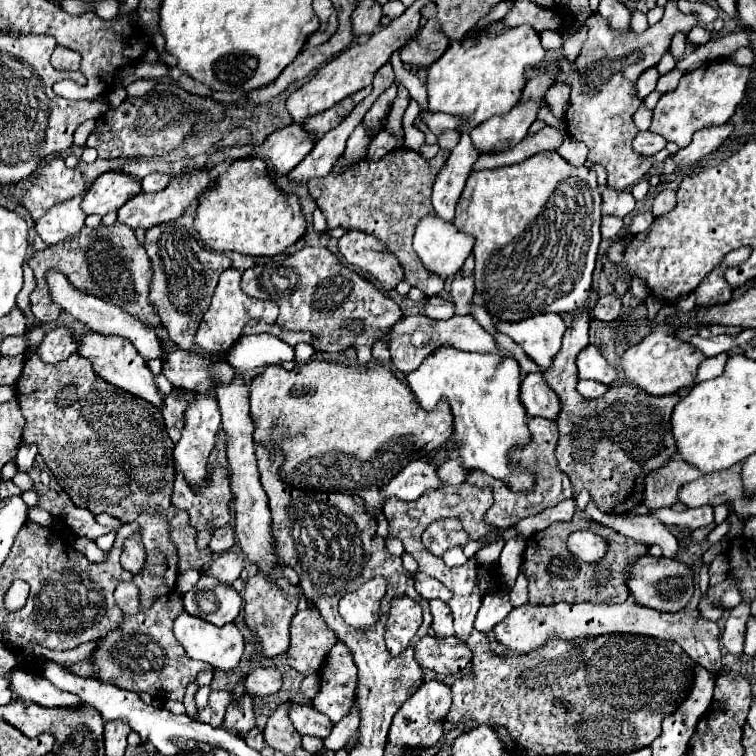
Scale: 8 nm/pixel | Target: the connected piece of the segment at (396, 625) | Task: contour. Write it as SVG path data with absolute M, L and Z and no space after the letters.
M399 596L391 600L385 644L391 656L399 656L409 646L411 638L421 626L421 610L415 600L409 596Z

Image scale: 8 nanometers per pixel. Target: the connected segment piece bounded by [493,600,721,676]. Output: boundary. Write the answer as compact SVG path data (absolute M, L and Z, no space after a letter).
M633 600L623 604L551 604L551 606L531 606L523 604L513 608L505 620L493 628L493 636L507 650L517 654L527 654L545 646L549 640L575 640L575 638L597 638L605 634L643 634L661 640L677 642L699 666L707 668L711 674L721 672L721 646L719 628L715 622L705 622L699 618L697 608L683 608L679 612L659 612L639 606Z

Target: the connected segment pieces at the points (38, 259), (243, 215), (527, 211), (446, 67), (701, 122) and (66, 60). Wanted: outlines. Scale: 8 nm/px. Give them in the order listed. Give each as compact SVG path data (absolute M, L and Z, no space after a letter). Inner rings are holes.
M117 222L113 228L107 228L107 226L101 226L97 230L85 228L79 232L77 238L69 238L65 242L59 242L55 246L35 252L29 258L29 266L33 268L37 278L37 288L31 294L31 310L33 314L37 314L37 320L51 322L61 312L61 306L57 306L51 300L45 284L47 268L57 268L69 278L73 286L81 288L83 292L89 292L105 302L119 304L119 308L127 310L127 314L135 318L143 318L147 326L155 326L155 330L159 330L159 338L163 338L163 350L167 350L167 354L163 354L163 360L167 360L173 342L167 336L163 336L163 326L159 322L159 316L155 316L155 308L151 306L151 300L149 300L151 260L147 258L145 248L135 240L135 234L129 226Z
M241 158L233 160L231 166L215 178L213 186L205 190L199 200L193 226L203 244L215 252L277 256L303 236L305 218L297 196L281 194L271 182L265 162L259 158Z
M539 152L521 164L475 172L467 178L453 224L475 238L475 292L483 294L485 308L495 318L521 322L545 312L573 314L587 304L601 242L601 194L591 168L575 168L557 152ZM535 220L537 232L527 232Z
M499 22L481 30L479 36L451 42L447 52L427 68L429 112L445 112L465 120L459 134L469 134L475 126L495 114L507 114L519 100L525 86L525 68L537 66L545 56L539 34L531 26L507 28Z
M713 60L693 72L683 74L679 86L659 98L657 106L653 108L653 120L649 130L663 136L667 142L675 142L679 148L685 148L697 130L725 124L731 118L737 104L743 100L747 80L749 68L737 66L729 60Z
M57 46L51 54L51 64L57 70L79 70L79 62L79 54L75 54L75 50L67 50L65 46Z

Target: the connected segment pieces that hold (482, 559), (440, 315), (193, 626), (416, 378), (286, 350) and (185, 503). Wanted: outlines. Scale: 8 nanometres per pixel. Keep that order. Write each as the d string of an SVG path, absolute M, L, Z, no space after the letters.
M500 540L499 542L490 544L489 546L482 548L477 553L476 558L478 563L481 566L485 566L485 565L498 561L504 545L505 545L504 540Z
M427 296L425 302L423 302L423 314L427 318L433 318L433 320L451 318L455 314L453 312L453 302L449 302L441 296Z
M181 612L173 622L173 632L175 632L175 638L179 640L179 644L185 648L185 652L193 660L207 662L207 664L215 666L217 670L233 670L243 656L245 642L243 642L241 630L235 624L225 624L219 628L219 626L209 624L205 620L199 620L187 612Z
M441 346L431 352L419 370L411 374L403 374L403 382L409 384L417 402L427 410L435 410L441 402L447 402L453 414L453 448L463 462L465 470L481 468L493 478L499 478L511 486L511 490L529 490L535 482L535 476L527 470L509 470L507 452L511 446L523 446L529 438L527 432L527 412L519 400L519 384L521 384L521 368L515 358L499 358L499 354L475 354L465 350L455 350L455 346Z
M253 334L241 336L235 348L229 352L227 362L235 370L253 370L265 368L271 364L293 362L295 352L293 348L273 334Z
M215 466L213 468L213 478L209 476L207 478L207 484L195 494L187 482L183 480L183 474L175 474L175 488L173 488L173 496L171 496L171 504L177 508L177 510L183 510L189 514L189 524L191 528L197 530L197 548L203 550L207 548L213 532L221 526L225 526L229 520L231 520L231 514L229 514L229 500L231 500L231 490L229 490L229 480L227 480L227 472L225 468L221 466Z

